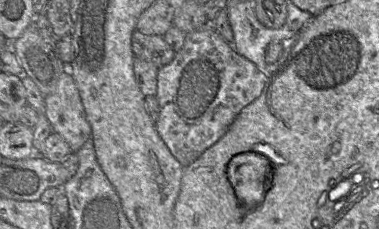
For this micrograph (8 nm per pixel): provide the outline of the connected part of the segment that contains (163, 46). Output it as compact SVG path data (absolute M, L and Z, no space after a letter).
M137 29L132 36L132 50L135 58L152 62L158 68L169 64L176 54L163 36L145 35Z

